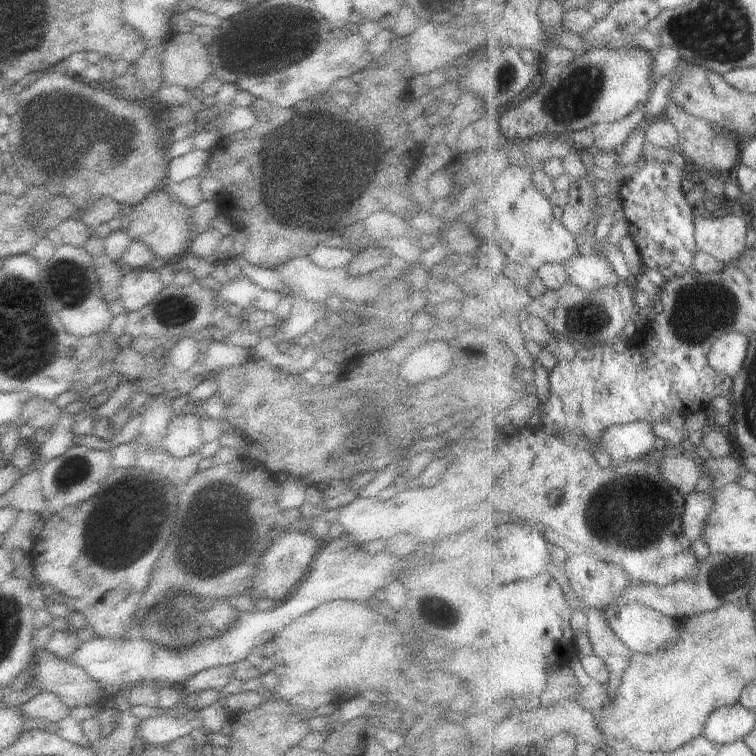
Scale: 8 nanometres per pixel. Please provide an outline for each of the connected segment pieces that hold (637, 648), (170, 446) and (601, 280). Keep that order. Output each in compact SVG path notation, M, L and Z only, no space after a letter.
M640 602L626 605L615 605L607 610L609 626L619 635L619 638L632 650L633 653L647 653L660 651L678 639L679 620L668 617L666 614L655 610Z
M192 411L176 414L169 423L162 447L176 459L197 453L203 442L200 426Z
M577 253L563 263L568 282L582 289L602 289L614 285L619 276L603 255Z

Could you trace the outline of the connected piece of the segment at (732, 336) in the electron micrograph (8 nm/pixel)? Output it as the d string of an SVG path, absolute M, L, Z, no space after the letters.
M735 329L719 337L708 355L708 363L717 372L736 377L746 364L750 337Z

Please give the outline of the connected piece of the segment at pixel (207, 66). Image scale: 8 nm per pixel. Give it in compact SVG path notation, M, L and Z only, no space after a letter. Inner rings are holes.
M175 32L168 36L169 40L164 46L161 58L160 71L162 82L168 85L175 85L196 93L202 82L205 82L212 74L212 66L209 60L208 50L204 40L194 33Z

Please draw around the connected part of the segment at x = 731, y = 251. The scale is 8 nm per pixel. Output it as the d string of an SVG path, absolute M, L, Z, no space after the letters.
M728 213L723 217L706 217L696 218L696 242L697 250L711 254L724 263L731 263L738 259L748 248L748 232L750 230L750 222L745 220L744 214L735 216L735 214Z

